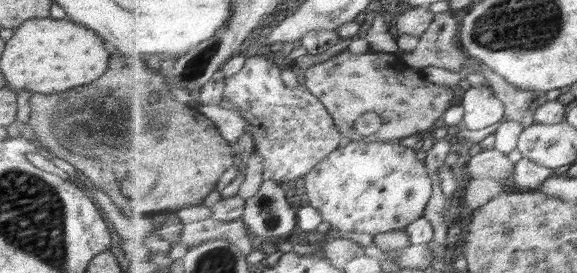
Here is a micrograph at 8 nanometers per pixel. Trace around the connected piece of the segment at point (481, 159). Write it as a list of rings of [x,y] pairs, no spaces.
[[[494,147],[473,157],[464,170],[472,177],[491,175],[495,179],[508,179],[511,174],[515,173],[516,164],[509,159],[507,153]]]

